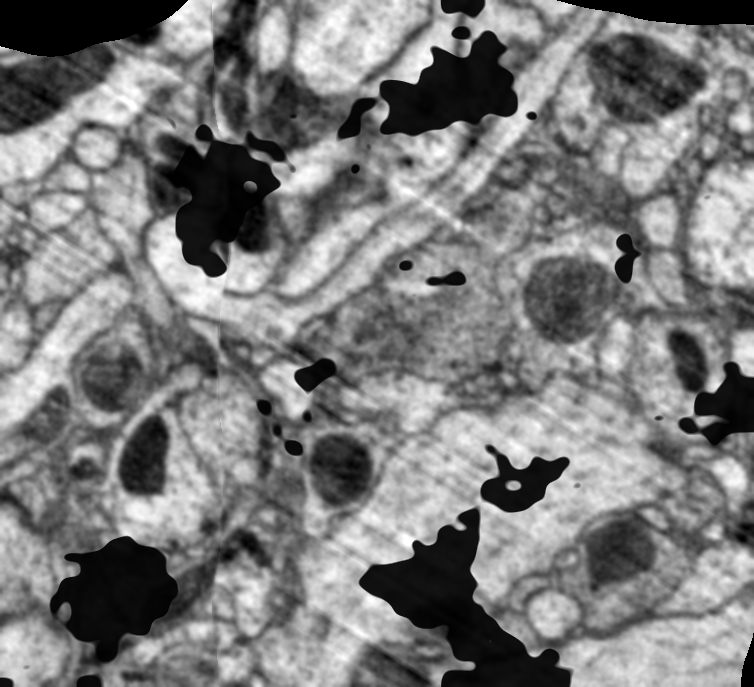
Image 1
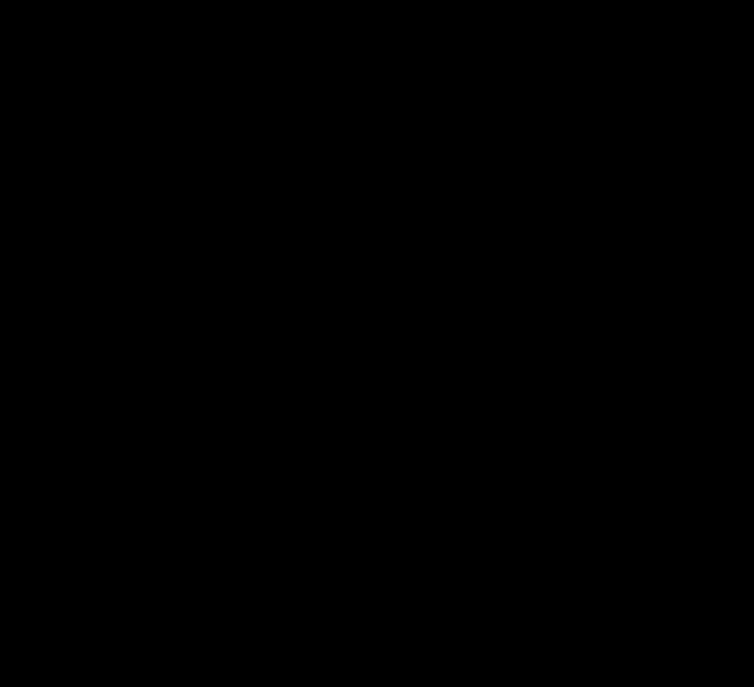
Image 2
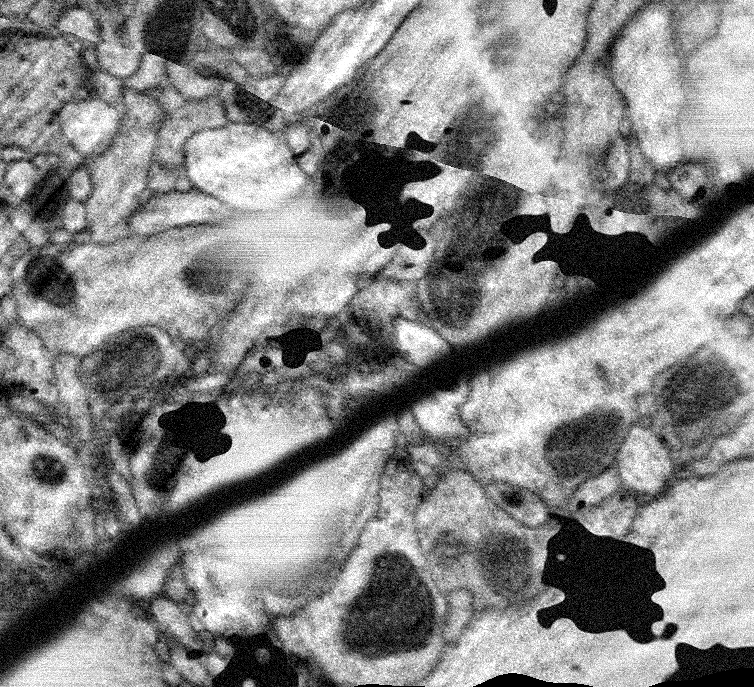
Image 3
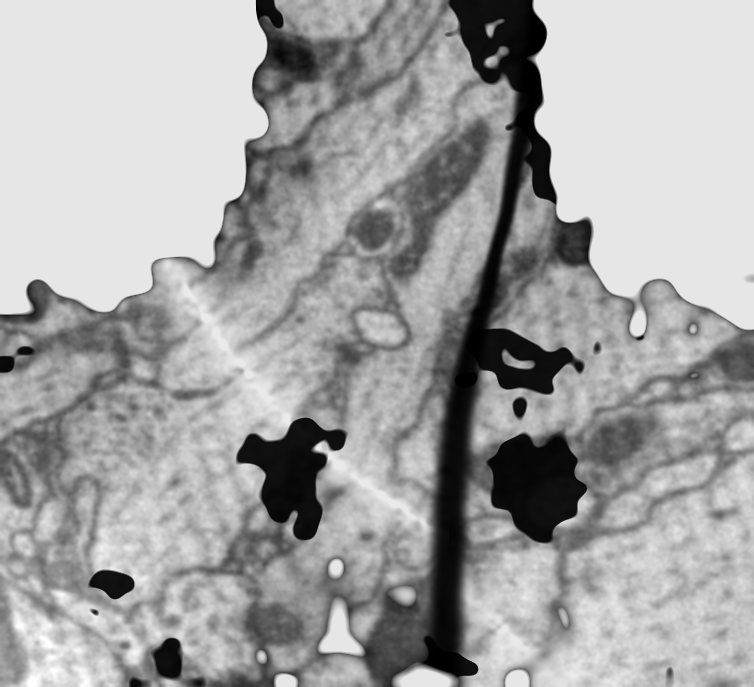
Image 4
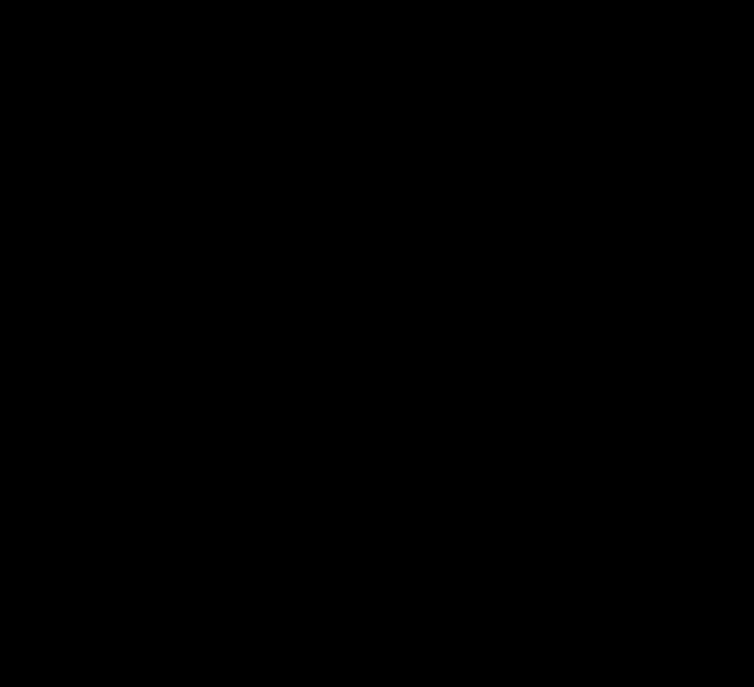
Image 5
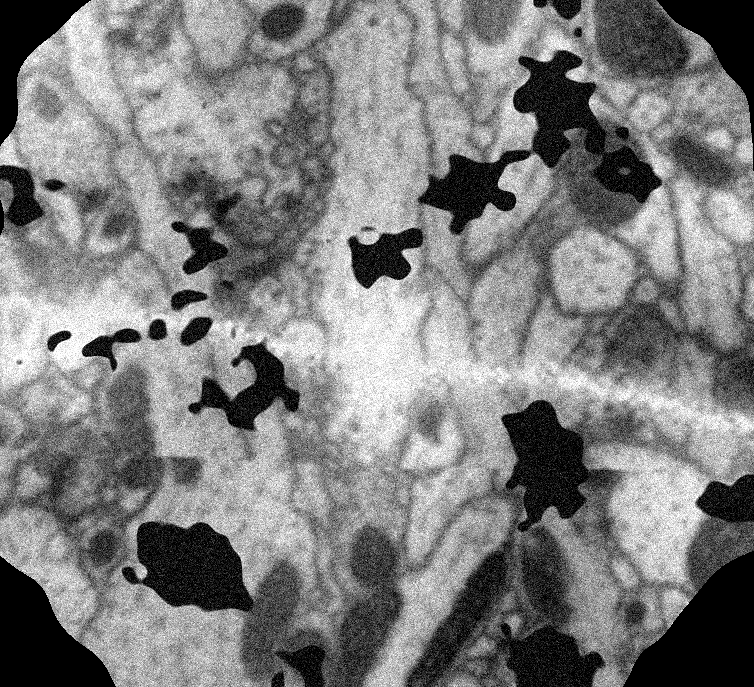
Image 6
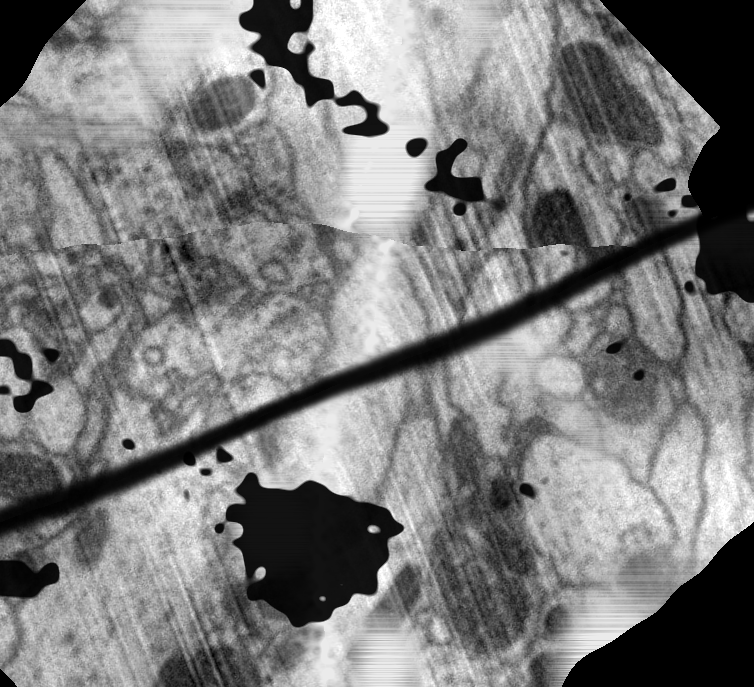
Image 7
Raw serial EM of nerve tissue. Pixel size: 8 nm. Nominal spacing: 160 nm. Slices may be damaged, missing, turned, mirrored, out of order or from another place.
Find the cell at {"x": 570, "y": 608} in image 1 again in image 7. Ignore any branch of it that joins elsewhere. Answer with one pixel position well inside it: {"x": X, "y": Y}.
{"x": 57, "y": 415}

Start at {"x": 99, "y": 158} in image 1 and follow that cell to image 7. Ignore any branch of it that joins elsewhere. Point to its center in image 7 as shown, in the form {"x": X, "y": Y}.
{"x": 752, "y": 317}

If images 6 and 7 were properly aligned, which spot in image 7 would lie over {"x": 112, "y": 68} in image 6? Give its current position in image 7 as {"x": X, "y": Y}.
{"x": 66, "y": 147}

